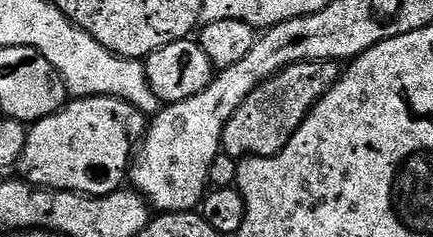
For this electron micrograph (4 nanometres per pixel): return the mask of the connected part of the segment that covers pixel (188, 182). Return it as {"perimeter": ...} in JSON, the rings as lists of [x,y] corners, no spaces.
{"perimeter":[[[298,17],[268,28],[258,43],[257,40],[250,42],[249,52],[243,58],[232,63],[230,67],[218,70],[213,83],[207,85],[203,93],[195,93],[195,97],[187,97],[178,103],[162,106],[161,110],[152,116],[143,136],[143,146],[131,167],[131,183],[133,179],[132,186],[140,191],[158,212],[176,213],[200,208],[201,200],[205,198],[207,188],[210,186],[211,161],[215,161],[215,157],[222,154],[223,129],[235,113],[235,109],[239,109],[239,105],[243,105],[243,101],[250,93],[266,79],[280,75],[285,67],[290,67],[293,63],[306,62],[305,43],[301,40],[305,35],[305,23],[304,18]]]}

